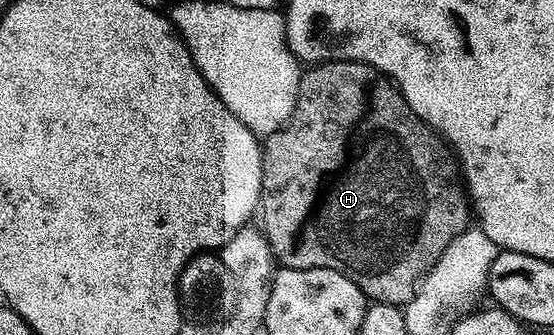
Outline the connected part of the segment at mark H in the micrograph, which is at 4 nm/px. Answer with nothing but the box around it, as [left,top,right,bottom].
[260,62,472,307]

